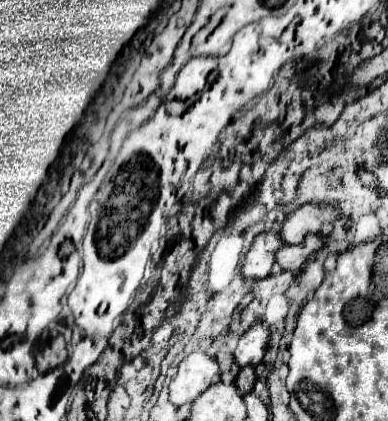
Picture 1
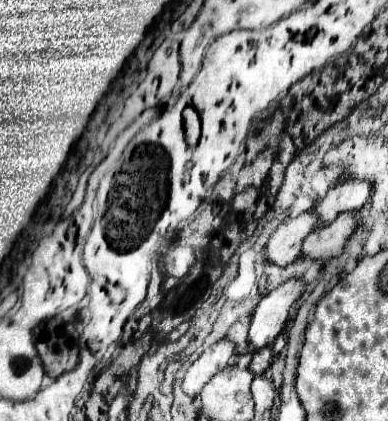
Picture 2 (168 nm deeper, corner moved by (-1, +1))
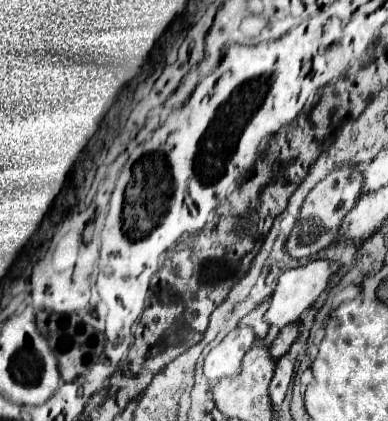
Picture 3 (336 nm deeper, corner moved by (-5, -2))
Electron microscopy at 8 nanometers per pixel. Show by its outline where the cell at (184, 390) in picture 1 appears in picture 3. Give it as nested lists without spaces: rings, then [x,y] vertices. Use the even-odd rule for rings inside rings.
[[[238,325],[234,331],[230,331],[220,345],[216,345],[206,361],[204,361],[204,373],[210,379],[210,385],[220,381],[222,377],[240,373],[240,363],[246,355],[246,351],[252,347],[256,339],[256,333],[252,327]]]

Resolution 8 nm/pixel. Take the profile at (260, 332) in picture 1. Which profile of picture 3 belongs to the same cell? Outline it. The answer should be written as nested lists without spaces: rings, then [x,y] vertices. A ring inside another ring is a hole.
[[[314,259],[302,267],[296,267],[296,269],[290,269],[290,271],[284,271],[280,275],[280,281],[278,281],[278,287],[270,299],[270,309],[266,313],[266,321],[270,325],[278,325],[278,327],[286,327],[288,323],[294,323],[298,321],[300,313],[304,309],[308,309],[318,297],[320,293],[328,287],[328,281],[332,277],[332,267],[330,267],[330,261],[328,259]]]

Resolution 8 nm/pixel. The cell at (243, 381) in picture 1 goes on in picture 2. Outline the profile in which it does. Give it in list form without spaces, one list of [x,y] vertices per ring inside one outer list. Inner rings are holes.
[[[264,348],[264,352],[256,352],[254,356],[252,356],[252,362],[250,362],[250,372],[254,374],[254,376],[260,376],[260,374],[264,374],[266,370],[268,370],[268,366],[270,366],[270,358],[272,358],[272,348]]]

